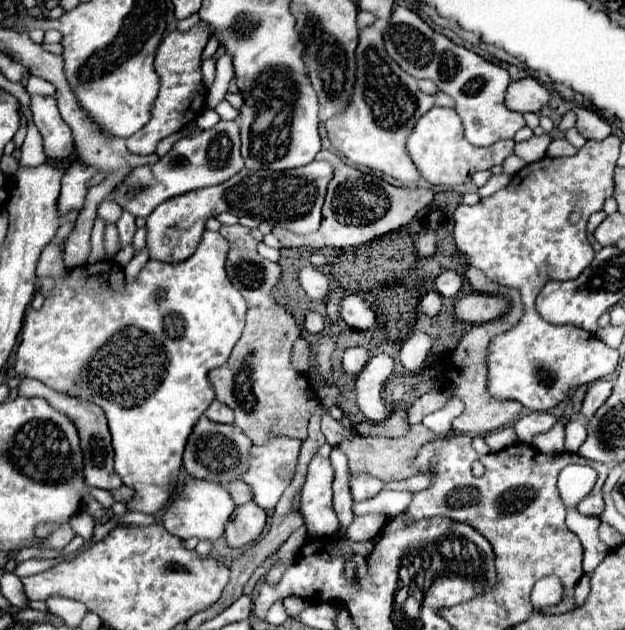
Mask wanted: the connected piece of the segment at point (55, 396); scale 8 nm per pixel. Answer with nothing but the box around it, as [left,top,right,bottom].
[18,378,122,490]

